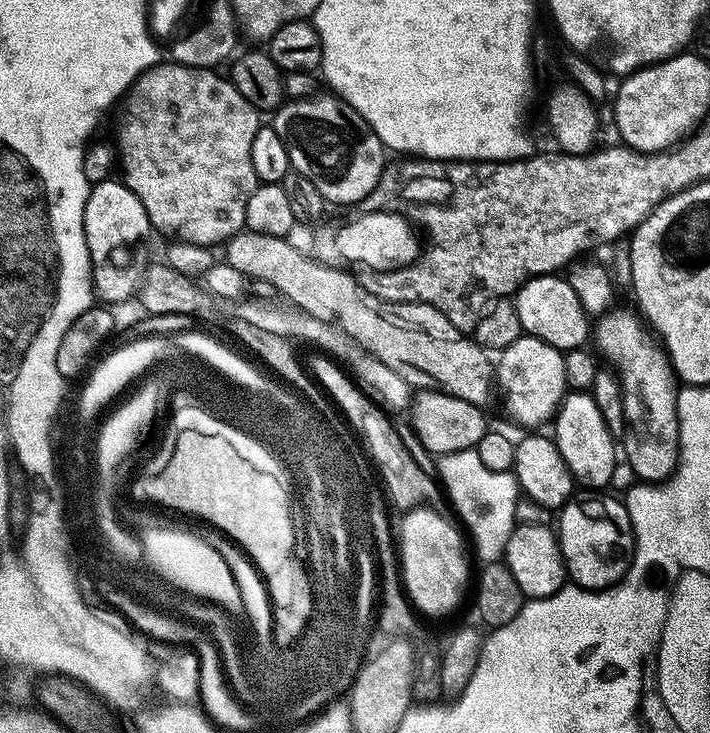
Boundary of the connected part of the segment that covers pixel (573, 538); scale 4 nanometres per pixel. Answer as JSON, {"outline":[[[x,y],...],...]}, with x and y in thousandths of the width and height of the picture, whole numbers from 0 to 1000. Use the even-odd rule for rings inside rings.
{"outline":[[[856,674],[813,675],[786,698],[786,735],[797,786],[813,802],[844,805],[872,797],[890,769],[896,731],[890,727],[887,701],[877,681]]]}

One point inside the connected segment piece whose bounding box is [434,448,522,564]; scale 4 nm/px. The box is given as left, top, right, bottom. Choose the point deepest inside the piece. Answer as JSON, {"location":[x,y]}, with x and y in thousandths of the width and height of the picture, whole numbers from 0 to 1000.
{"location":[683,682]}

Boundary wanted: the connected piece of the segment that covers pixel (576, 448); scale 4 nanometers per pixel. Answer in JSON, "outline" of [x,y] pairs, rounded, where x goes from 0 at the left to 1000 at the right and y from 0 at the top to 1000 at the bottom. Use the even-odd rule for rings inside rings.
{"outline":[[[801,533],[780,569],[780,599],[797,636],[806,643],[807,656],[813,662],[824,660],[828,668],[851,668],[868,644],[868,622],[870,628],[870,606],[854,587],[854,576],[848,576],[848,563],[837,543],[828,535]]]}

